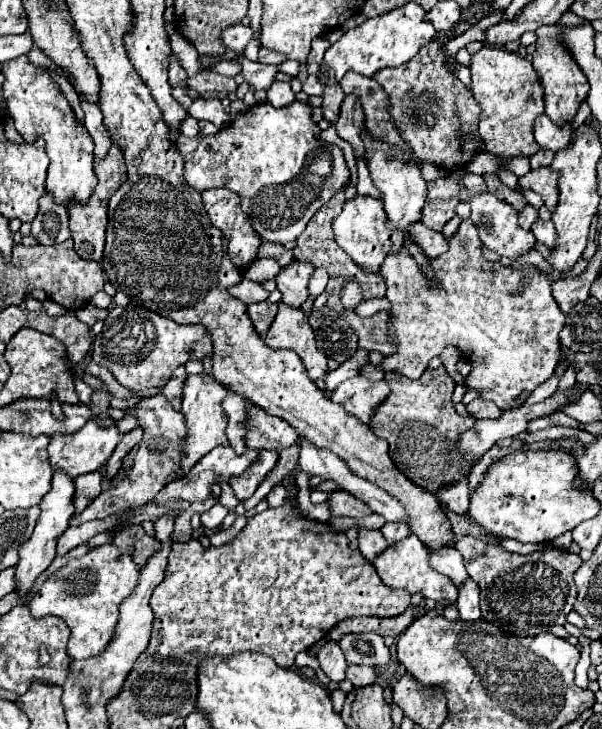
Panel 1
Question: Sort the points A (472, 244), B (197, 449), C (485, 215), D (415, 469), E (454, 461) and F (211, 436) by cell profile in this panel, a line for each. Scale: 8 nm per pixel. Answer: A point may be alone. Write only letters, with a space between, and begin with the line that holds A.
A
B F
C
D E

